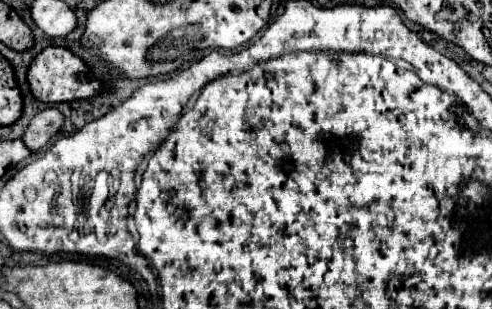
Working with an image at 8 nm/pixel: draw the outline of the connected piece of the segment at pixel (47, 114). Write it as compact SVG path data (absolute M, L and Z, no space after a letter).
M46 107L32 117L28 129L22 135L22 141L26 147L30 147L30 151L40 151L60 131L62 123L64 115L56 107Z

